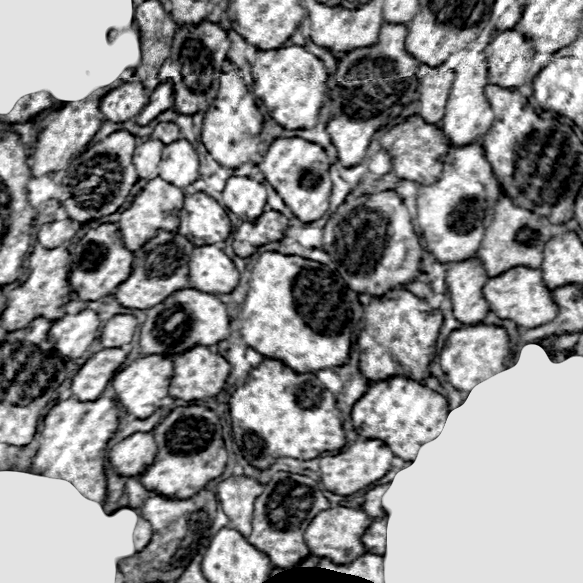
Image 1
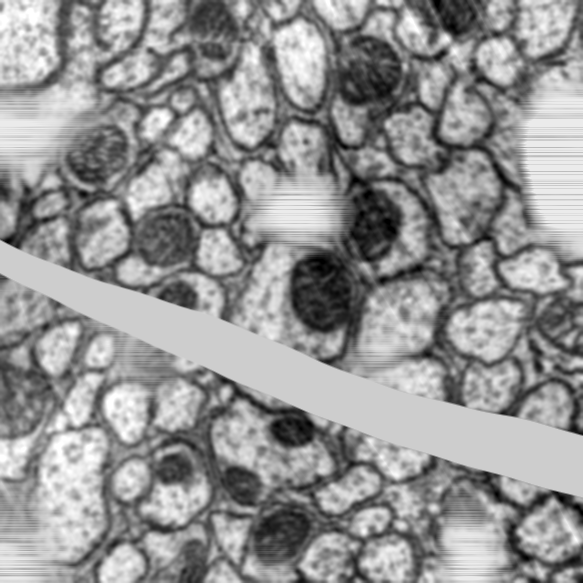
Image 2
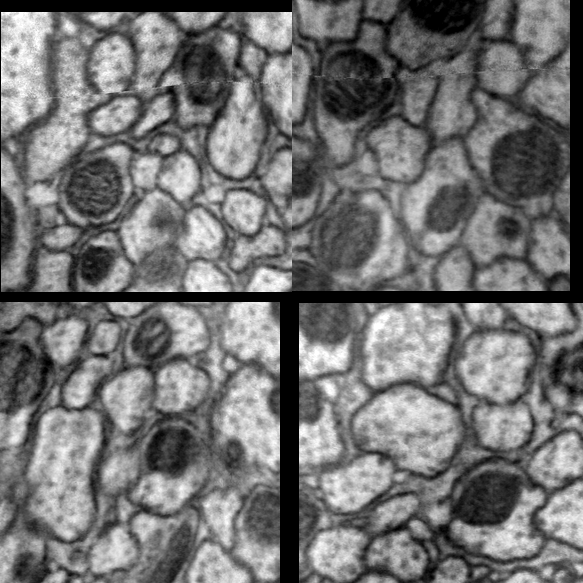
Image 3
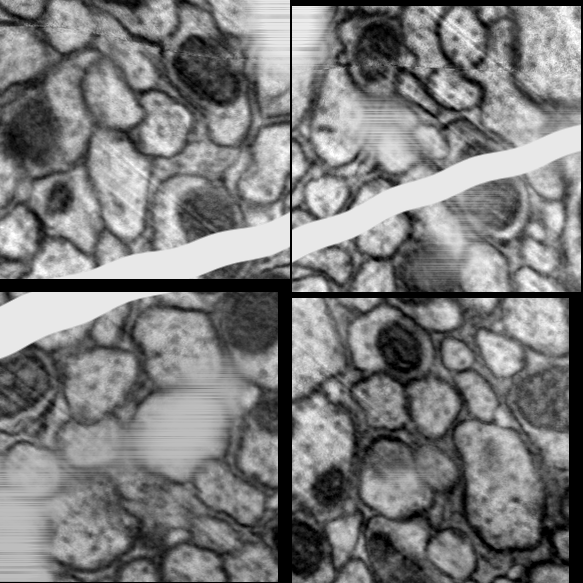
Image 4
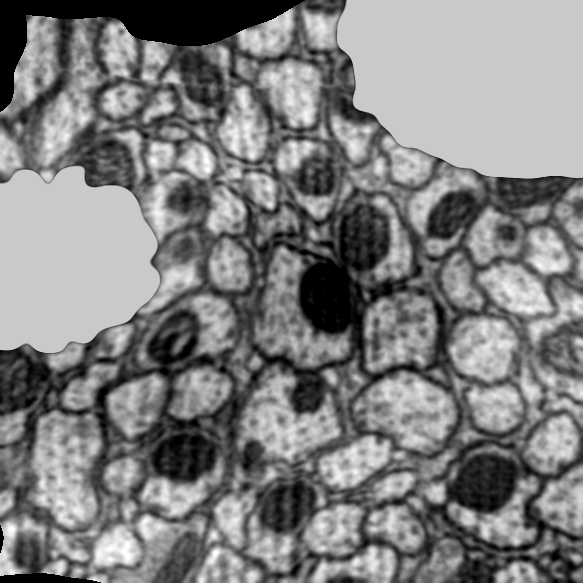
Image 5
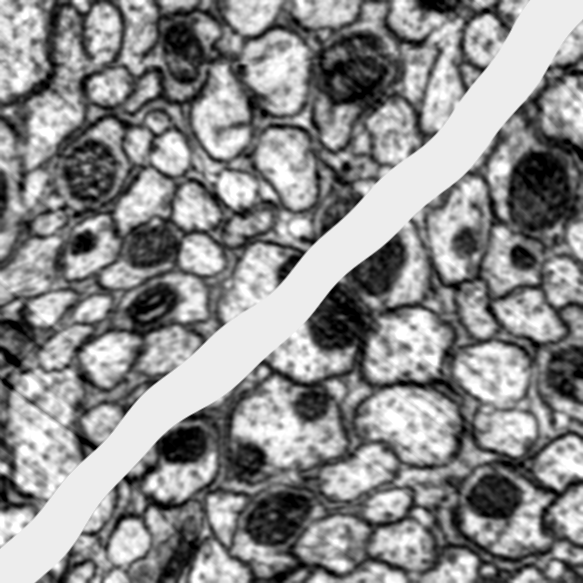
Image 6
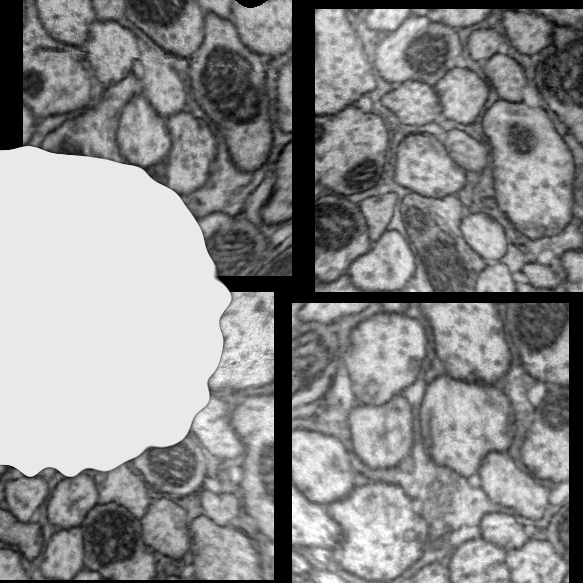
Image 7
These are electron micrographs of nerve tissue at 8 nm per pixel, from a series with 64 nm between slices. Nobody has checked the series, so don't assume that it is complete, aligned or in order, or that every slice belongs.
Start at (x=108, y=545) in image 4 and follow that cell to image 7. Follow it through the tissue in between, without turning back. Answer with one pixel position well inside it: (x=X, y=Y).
(x=374, y=524)

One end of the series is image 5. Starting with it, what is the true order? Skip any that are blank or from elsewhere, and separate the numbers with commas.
5, 3, 1, 6, 2, 4, 7

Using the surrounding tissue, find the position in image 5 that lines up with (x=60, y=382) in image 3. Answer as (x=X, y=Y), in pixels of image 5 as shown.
(x=57, y=388)

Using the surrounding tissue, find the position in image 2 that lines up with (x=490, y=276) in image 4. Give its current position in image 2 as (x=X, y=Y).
(x=97, y=229)

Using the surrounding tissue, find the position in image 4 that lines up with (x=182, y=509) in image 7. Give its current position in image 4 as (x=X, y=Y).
(x=504, y=257)

